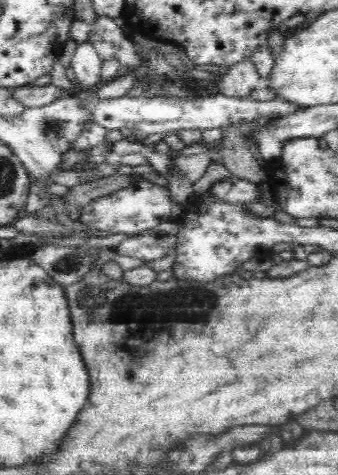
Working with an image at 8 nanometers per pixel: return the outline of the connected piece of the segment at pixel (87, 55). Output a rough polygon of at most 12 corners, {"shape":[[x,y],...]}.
{"shape":[[89,42],[77,45],[71,60],[82,89],[95,92],[102,58]]}

